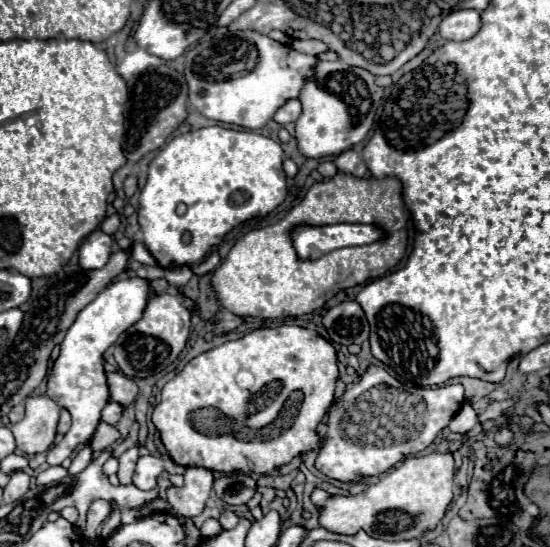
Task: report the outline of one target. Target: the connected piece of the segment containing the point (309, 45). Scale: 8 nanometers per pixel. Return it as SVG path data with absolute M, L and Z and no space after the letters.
M294 39L292 47L300 53L308 53L308 55L320 55L320 53L328 51L328 45L322 41L316 41L316 39Z

